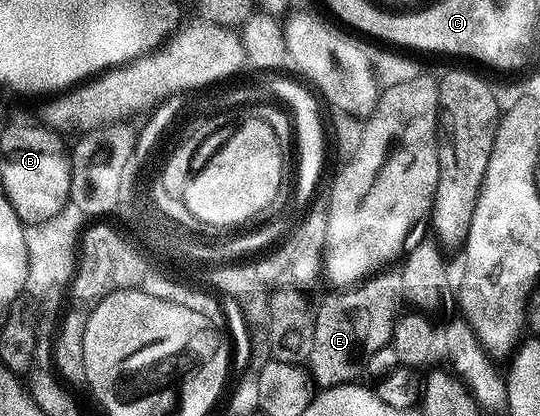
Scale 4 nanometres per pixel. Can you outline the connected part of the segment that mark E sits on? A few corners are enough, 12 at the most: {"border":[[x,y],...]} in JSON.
{"border":[[401,274],[330,293],[308,370],[352,383],[408,303]]}

